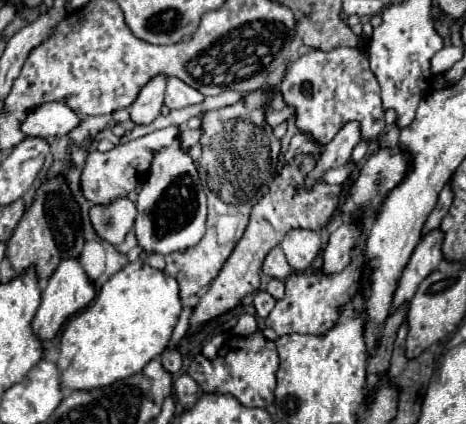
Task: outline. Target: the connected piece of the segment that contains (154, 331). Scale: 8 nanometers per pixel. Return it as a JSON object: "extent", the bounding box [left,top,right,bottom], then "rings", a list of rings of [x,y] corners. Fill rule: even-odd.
{"extent":[57,262,183,390],"rings":[[[147,262],[127,264],[121,272],[111,276],[101,286],[101,292],[95,302],[81,310],[77,316],[73,316],[63,328],[61,354],[57,360],[57,366],[61,370],[61,386],[69,390],[93,390],[137,374],[149,360],[159,358],[163,354],[181,310],[183,306],[179,298],[179,284],[175,282],[175,278],[151,268]]]}

